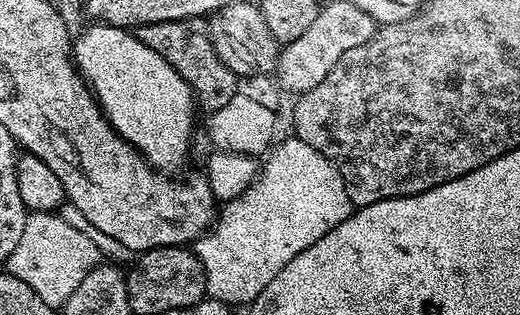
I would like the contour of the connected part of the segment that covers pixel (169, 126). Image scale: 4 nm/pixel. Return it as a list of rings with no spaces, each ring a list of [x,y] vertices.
[[[103,22],[93,24],[96,25],[86,29],[80,37],[77,35],[74,40],[74,59],[80,75],[92,89],[92,95],[114,131],[127,144],[134,145],[153,168],[165,174],[175,173],[172,171],[182,167],[188,156],[188,139],[192,136],[194,101],[190,86],[186,86],[182,74],[178,74],[178,70],[174,70],[174,66],[170,66],[162,54],[154,54],[154,50],[150,50],[150,46],[142,43],[131,31]]]

